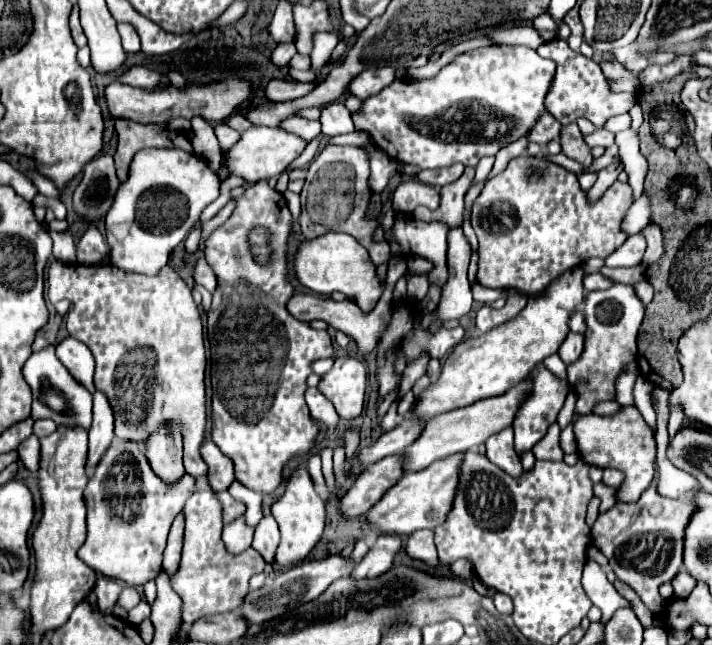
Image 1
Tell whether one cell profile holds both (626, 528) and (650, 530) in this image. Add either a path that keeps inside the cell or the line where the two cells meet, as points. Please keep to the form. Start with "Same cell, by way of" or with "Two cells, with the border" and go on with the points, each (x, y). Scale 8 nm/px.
Same cell, by way of (639, 528)

